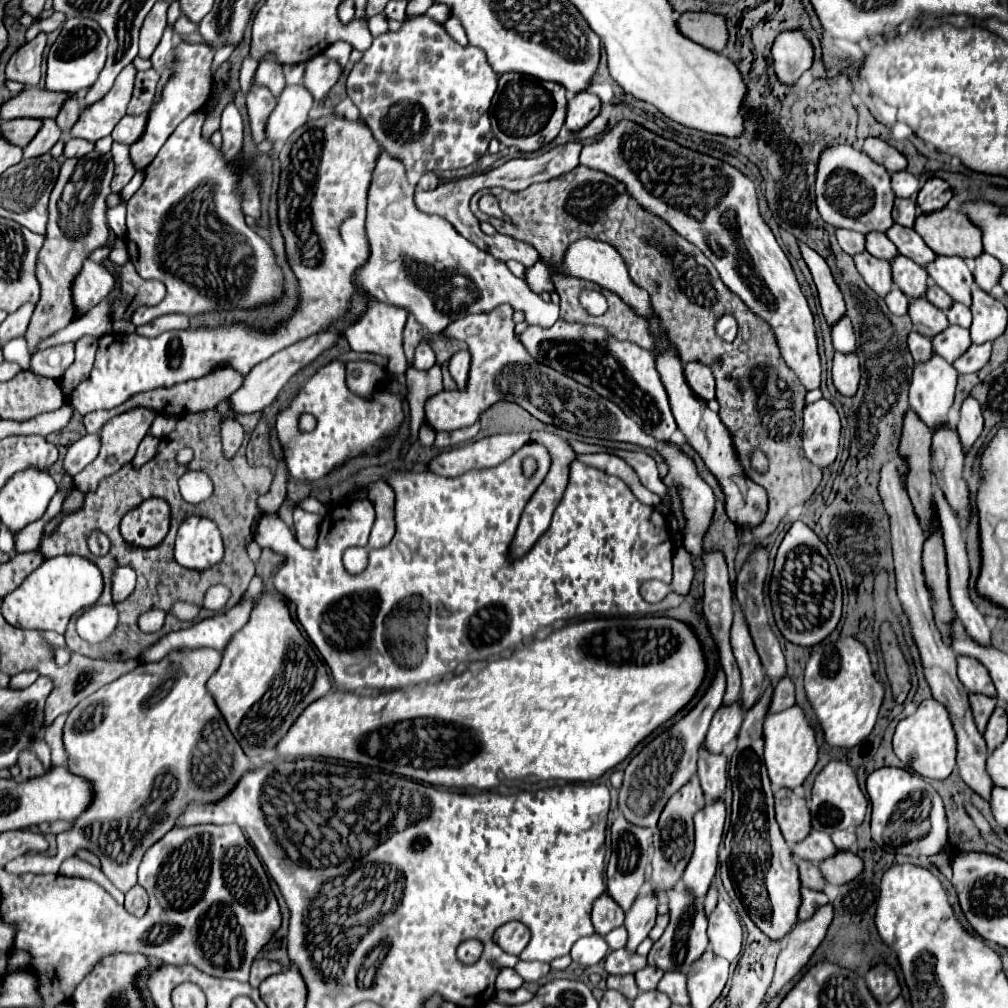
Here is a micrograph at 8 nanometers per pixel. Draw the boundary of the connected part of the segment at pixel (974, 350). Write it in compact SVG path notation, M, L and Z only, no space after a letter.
M991 343L971 345L969 351L961 359L957 359L957 363L953 363L953 367L957 369L957 373L977 373L989 363L989 357L991 357Z

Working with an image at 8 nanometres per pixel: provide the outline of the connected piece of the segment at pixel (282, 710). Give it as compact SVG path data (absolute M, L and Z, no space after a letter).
M263 593L257 607L251 611L249 623L241 631L237 631L229 645L223 649L221 665L209 677L207 691L213 695L221 715L225 717L231 733L235 735L243 751L249 757L257 757L273 749L275 743L279 743L279 739L289 731L289 727L309 703L331 691L331 677L311 641L307 641L293 623L285 599L277 593Z

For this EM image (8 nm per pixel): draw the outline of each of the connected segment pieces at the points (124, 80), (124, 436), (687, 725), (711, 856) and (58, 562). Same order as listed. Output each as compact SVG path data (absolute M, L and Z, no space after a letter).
M133 63L127 65L115 79L115 85L111 87L111 91L103 99L85 107L79 113L77 123L71 127L71 137L79 137L79 139L87 139L87 141L95 143L95 141L111 135L113 127L127 113L135 73L137 73L137 69L133 67Z
M133 409L133 411L127 411L127 413L119 415L119 417L113 417L109 423L105 423L103 429L101 429L101 433L99 433L99 437L101 437L99 455L97 455L97 459L95 459L91 465L85 467L85 471L81 471L79 475L73 477L75 487L77 487L79 491L83 491L83 493L95 491L97 485L99 485L99 481L101 481L105 475L117 473L125 463L133 461L135 451L137 451L141 439L149 433L149 427L151 427L153 419L155 419L153 413L141 411L141 409Z
M717 665L711 687L705 691L699 703L693 709L689 709L687 715L679 719L673 727L661 731L649 743L645 743L645 747L629 761L629 765L625 767L623 785L619 789L619 805L621 813L631 823L637 823L641 827L655 827L669 797L675 791L679 791L697 771L697 751L699 745L705 741L715 711L721 707L723 693L725 693L725 673L721 665Z
M723 797L709 801L695 815L695 851L683 873L683 885L701 897L707 893L717 871L717 851L723 839L725 817Z
M59 555L43 561L13 593L5 595L1 611L9 625L17 629L43 629L65 633L69 619L85 609L93 607L103 591L101 571L79 555Z

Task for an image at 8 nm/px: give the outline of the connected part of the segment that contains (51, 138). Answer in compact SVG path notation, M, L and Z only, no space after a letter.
M43 119L43 125L39 129L39 133L33 137L33 141L23 149L23 159L31 159L35 155L43 155L49 153L49 149L57 143L57 139L61 137L61 131L55 123L55 119Z

